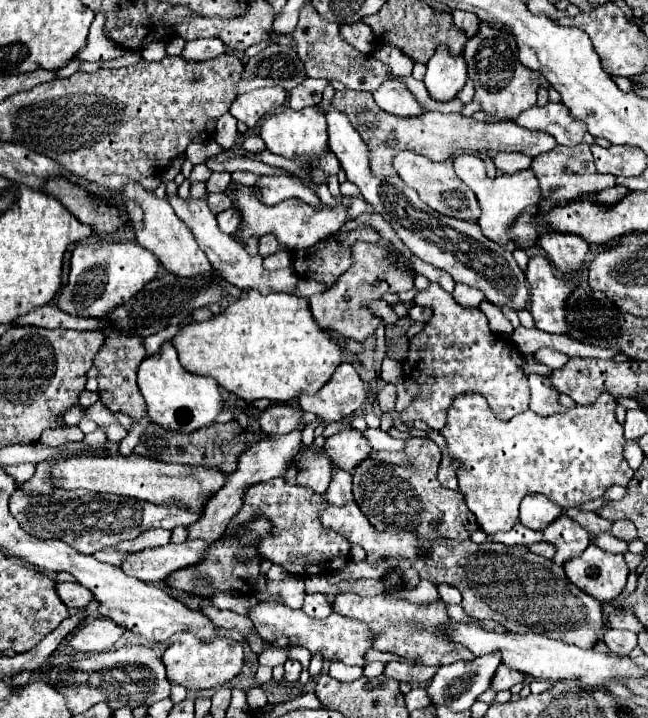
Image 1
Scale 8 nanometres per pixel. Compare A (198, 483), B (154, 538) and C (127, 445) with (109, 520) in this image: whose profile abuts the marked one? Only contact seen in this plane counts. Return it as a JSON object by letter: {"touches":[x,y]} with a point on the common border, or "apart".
{"A":{"touches":[130,497]},"B":{"touches":[142,533]},"C":"apart"}

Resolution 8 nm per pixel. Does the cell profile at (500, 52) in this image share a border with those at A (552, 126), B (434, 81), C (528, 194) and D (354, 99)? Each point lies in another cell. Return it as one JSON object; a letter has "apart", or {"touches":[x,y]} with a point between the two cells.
{"A":{"touches":[524,110]},"B":{"touches":[466,64]},"C":"apart","D":{"touches":[500,121]}}

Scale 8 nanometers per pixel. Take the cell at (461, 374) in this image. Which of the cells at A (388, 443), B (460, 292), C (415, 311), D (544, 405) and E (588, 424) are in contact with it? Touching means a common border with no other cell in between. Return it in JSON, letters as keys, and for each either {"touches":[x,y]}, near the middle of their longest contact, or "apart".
{"A":"apart","B":{"touches":[462,305]},"C":{"touches":[428,307]},"D":{"touches":[529,391]},"E":{"touches":[486,403]}}

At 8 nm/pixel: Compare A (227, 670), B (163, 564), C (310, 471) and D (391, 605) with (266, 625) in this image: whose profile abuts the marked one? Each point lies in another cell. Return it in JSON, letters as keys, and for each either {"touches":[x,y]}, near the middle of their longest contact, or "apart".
{"A":"apart","B":"apart","C":"apart","D":{"touches":[360,621]}}

